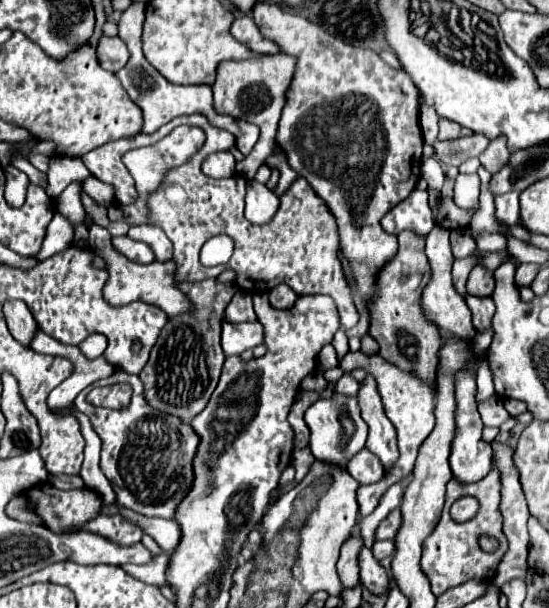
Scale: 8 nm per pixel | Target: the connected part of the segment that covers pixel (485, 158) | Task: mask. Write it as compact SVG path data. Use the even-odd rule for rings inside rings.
M498 137L498 139L492 139L486 151L480 155L480 163L490 173L496 173L498 169L502 169L502 165L508 163L508 157L510 157L510 151L506 147L506 137Z

